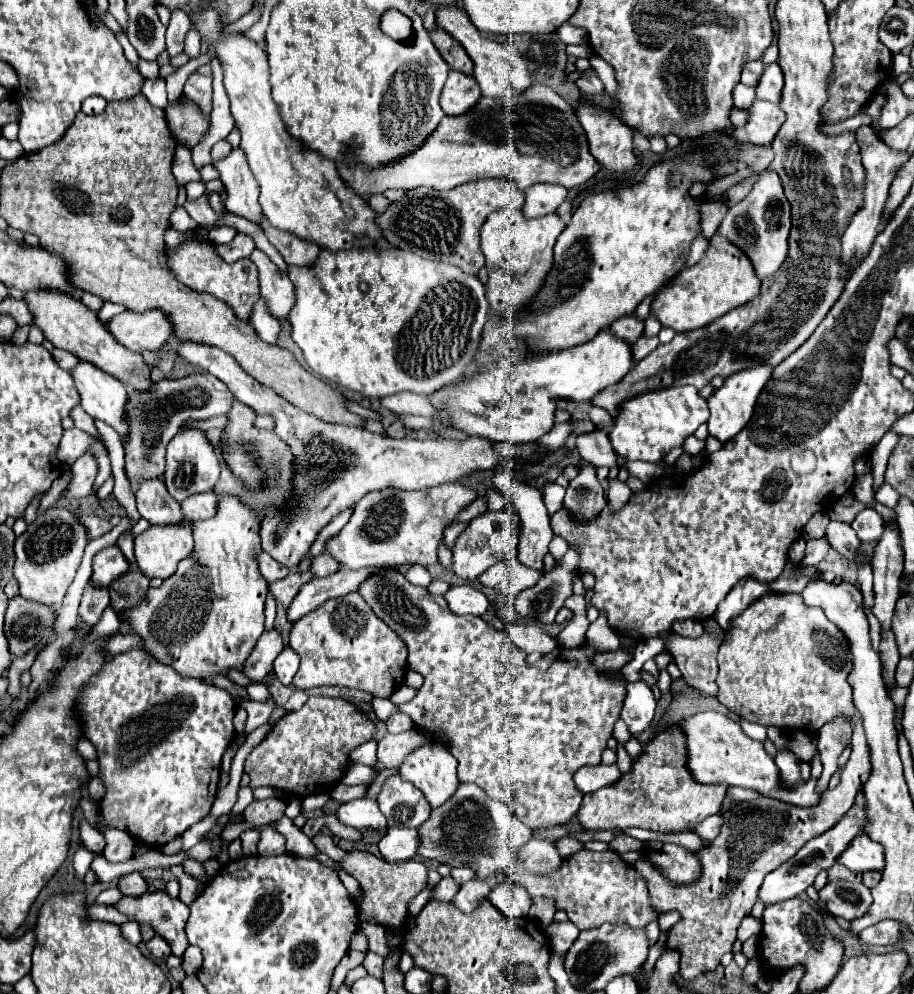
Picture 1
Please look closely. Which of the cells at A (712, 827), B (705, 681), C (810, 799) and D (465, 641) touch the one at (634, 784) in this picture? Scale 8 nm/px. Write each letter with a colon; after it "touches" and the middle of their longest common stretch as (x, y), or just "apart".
A: touches (703, 819)
B: apart
C: touches (687, 762)
D: touches (580, 804)

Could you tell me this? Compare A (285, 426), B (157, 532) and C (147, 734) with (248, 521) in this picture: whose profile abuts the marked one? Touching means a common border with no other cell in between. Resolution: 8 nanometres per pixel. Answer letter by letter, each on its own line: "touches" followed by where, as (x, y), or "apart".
A: touches (259, 535)
B: touches (186, 556)
C: touches (172, 666)

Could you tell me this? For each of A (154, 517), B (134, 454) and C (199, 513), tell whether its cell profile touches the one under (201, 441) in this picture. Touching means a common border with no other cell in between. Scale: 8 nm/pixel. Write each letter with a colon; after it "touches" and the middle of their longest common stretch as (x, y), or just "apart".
A: touches (168, 491)
B: touches (166, 450)
C: touches (196, 493)

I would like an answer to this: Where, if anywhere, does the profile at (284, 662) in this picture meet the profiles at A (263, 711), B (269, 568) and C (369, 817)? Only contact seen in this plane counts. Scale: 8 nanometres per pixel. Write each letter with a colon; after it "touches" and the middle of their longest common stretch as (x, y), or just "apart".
A: apart
B: apart
C: apart

